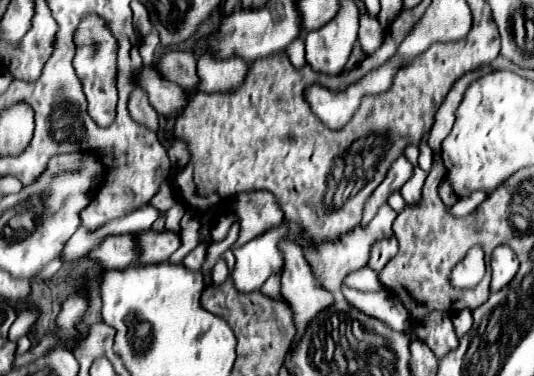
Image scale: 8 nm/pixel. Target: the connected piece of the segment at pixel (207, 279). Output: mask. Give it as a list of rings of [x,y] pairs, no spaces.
[[[237,221],[231,227],[227,237],[224,240],[219,242],[213,241],[207,247],[208,255],[202,267],[202,275],[204,277],[204,283],[206,286],[211,285],[211,271],[213,266],[219,259],[221,259],[223,253],[228,249],[230,249],[232,245],[235,243],[235,241],[238,238],[239,231],[240,231],[240,223],[239,221]]]

